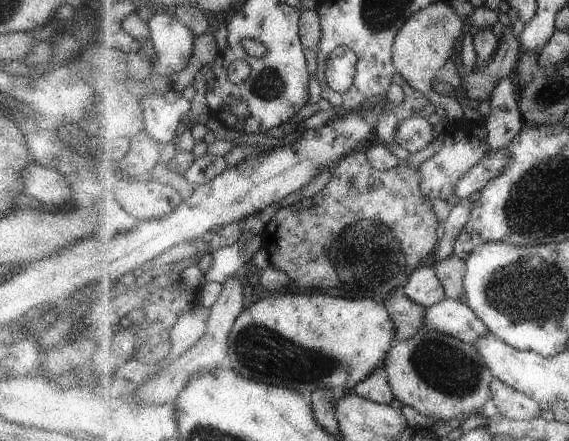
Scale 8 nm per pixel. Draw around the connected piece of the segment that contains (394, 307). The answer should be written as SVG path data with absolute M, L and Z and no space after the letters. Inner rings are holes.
M396 291L384 302L395 324L395 341L401 343L417 335L425 327L427 308Z

